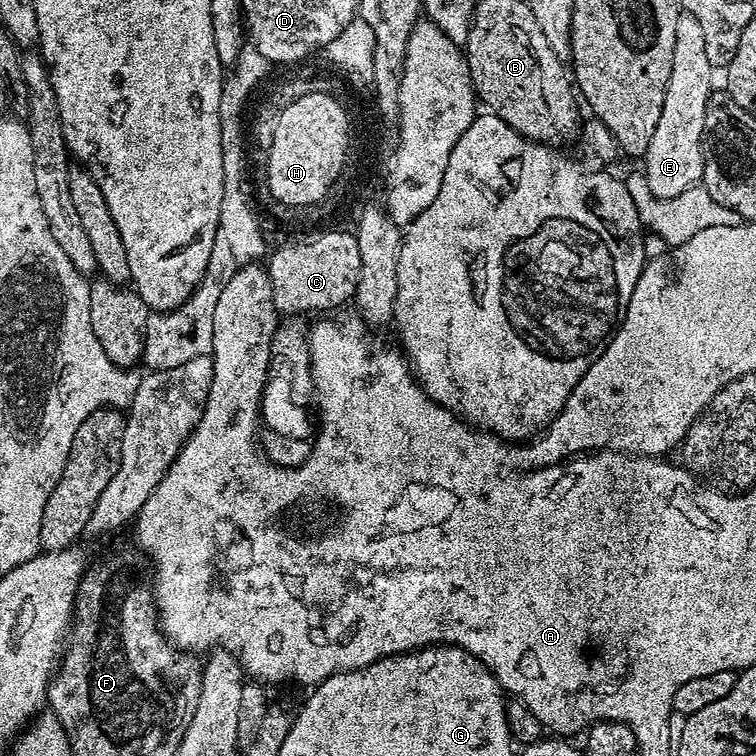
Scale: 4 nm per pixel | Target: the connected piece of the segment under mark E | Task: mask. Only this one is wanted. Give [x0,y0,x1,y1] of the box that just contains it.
[642,14,714,199]

